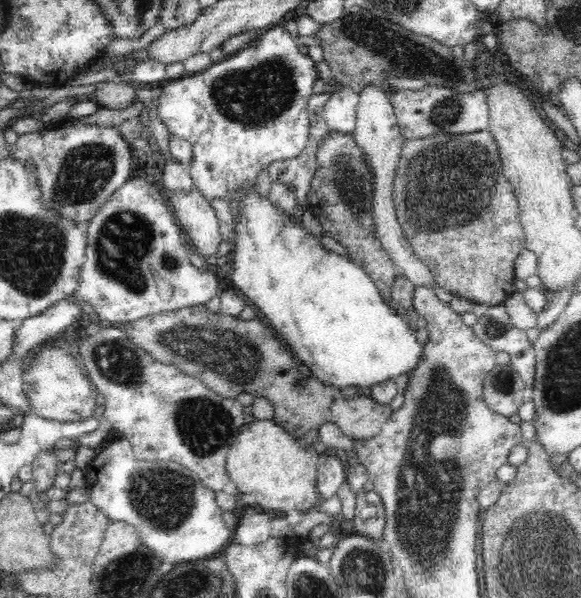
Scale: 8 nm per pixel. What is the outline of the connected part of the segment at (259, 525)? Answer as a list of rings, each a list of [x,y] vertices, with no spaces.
[[[257,506],[245,507],[240,511],[240,520],[231,540],[243,545],[256,545],[271,536],[271,520],[266,512],[259,512]]]

